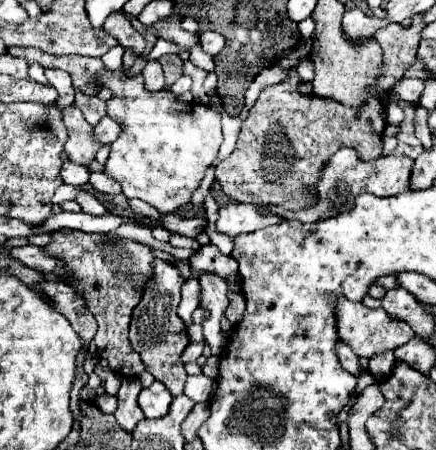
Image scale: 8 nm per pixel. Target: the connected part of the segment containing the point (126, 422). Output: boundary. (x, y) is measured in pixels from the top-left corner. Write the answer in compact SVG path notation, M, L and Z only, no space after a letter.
M124 379L120 393L118 393L118 409L114 413L116 423L124 429L124 431L132 431L136 421L144 419L142 409L138 409L138 393L142 391L142 385L138 379Z

